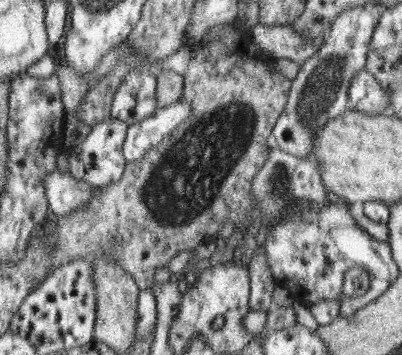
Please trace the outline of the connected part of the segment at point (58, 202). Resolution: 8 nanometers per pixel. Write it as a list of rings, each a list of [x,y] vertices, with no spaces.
[[[58,171],[50,172],[43,182],[49,200],[49,209],[56,215],[66,215],[76,211],[81,205],[89,203],[99,191],[99,188],[91,186],[88,182]]]

